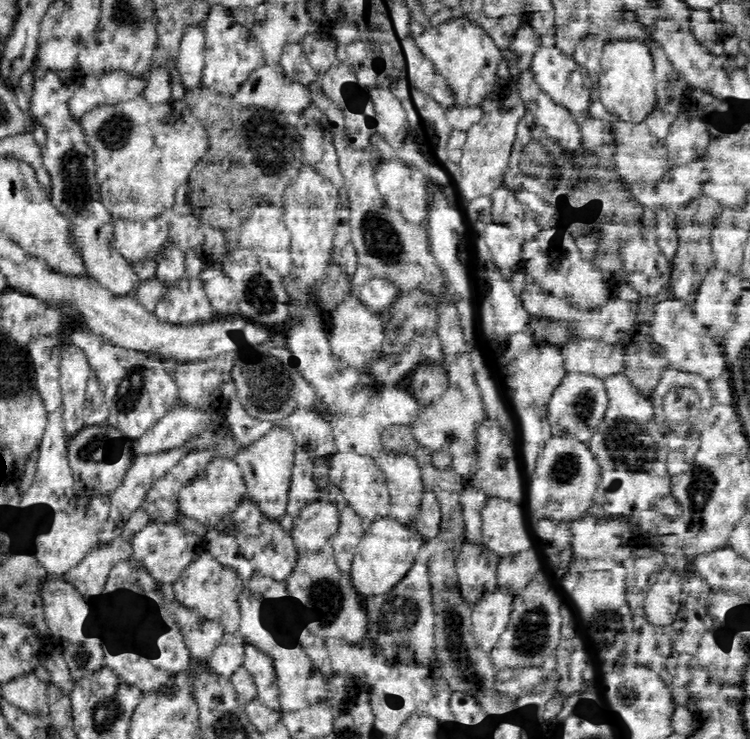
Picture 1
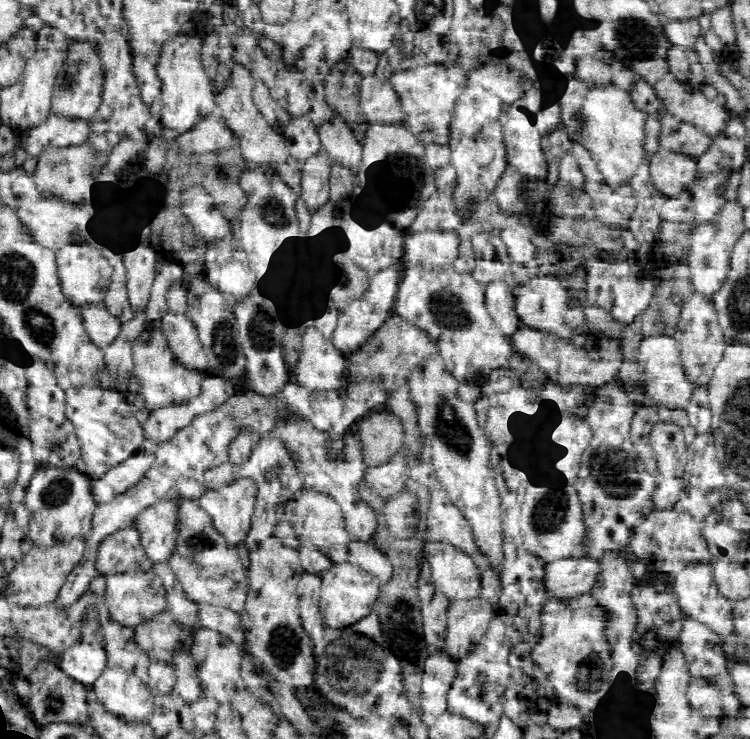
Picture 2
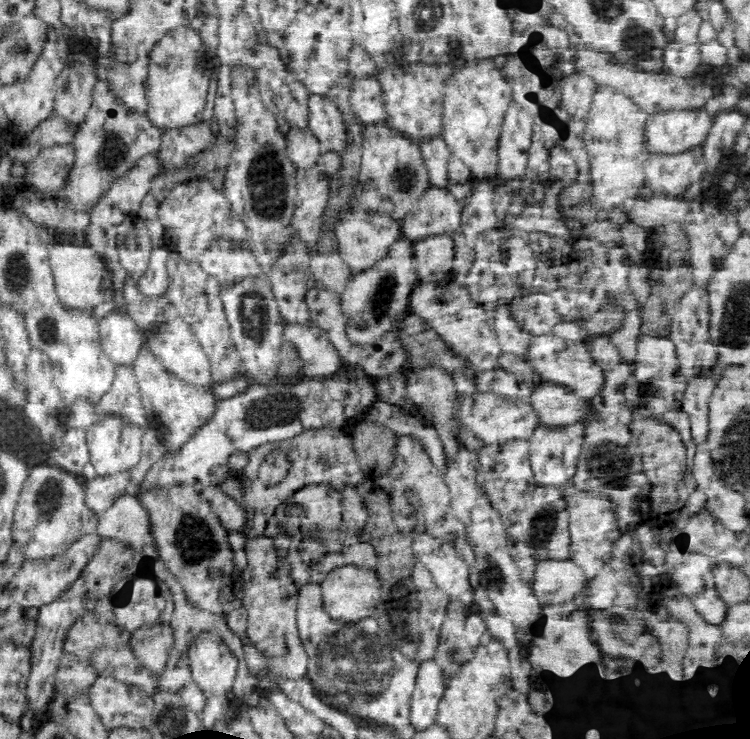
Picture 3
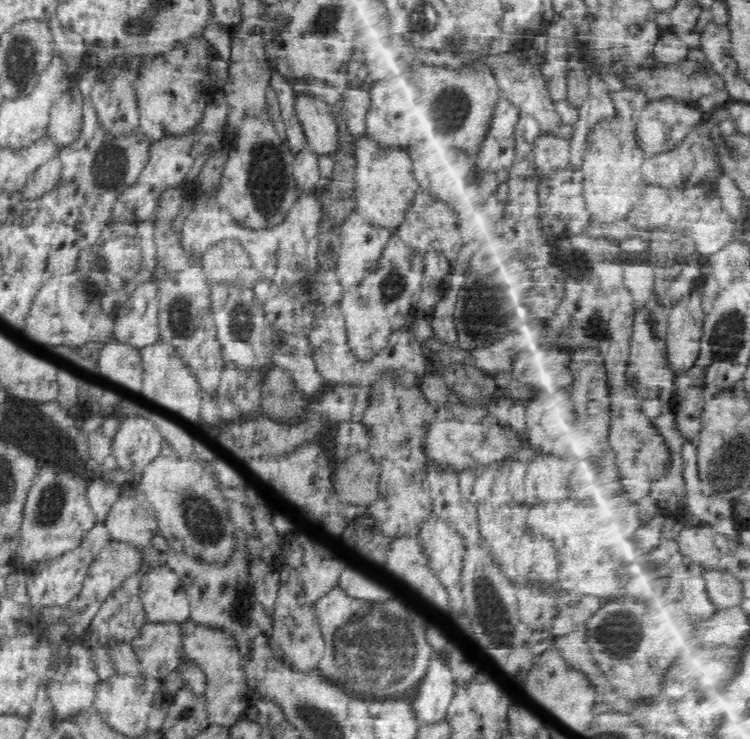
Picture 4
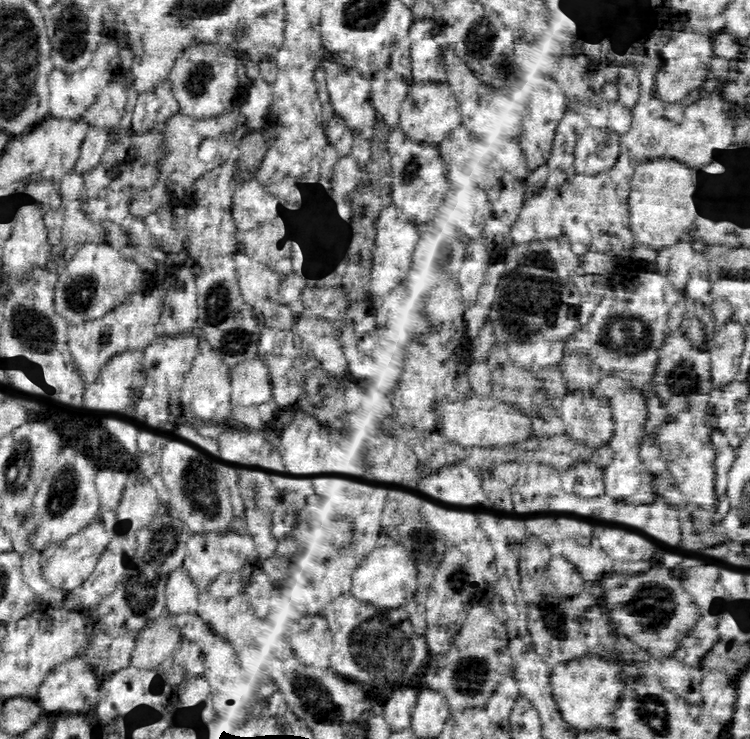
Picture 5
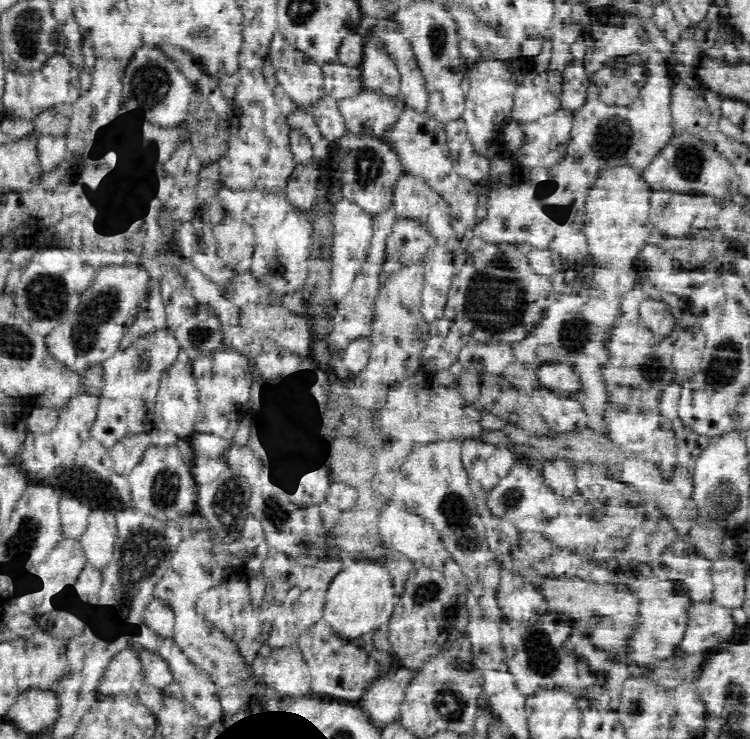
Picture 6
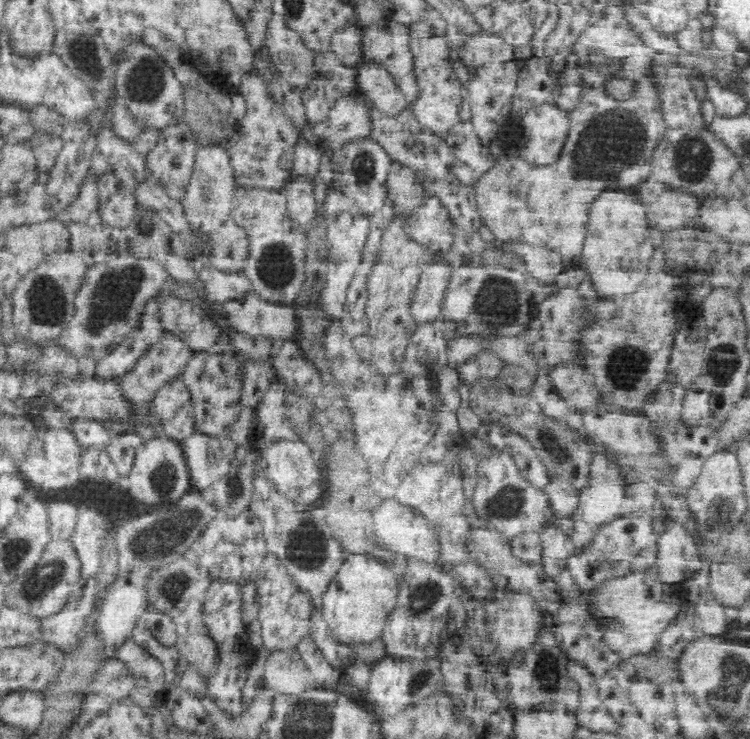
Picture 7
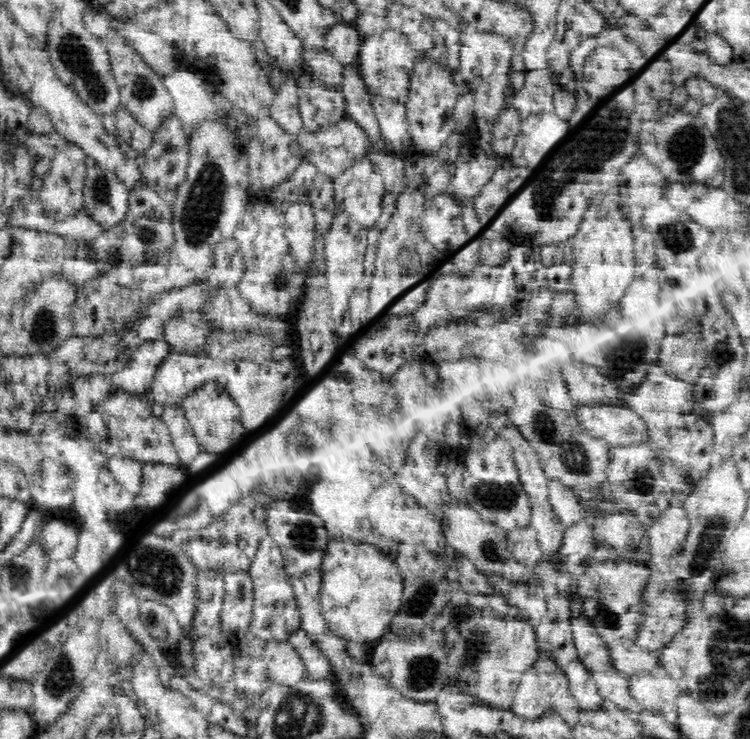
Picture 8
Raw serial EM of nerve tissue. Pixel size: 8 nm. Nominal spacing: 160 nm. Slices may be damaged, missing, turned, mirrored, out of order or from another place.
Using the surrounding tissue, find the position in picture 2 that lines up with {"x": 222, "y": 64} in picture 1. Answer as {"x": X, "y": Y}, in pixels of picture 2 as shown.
{"x": 186, "y": 107}

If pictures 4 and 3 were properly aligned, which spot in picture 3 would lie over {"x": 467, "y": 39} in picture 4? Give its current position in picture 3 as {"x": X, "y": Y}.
{"x": 473, "y": 42}

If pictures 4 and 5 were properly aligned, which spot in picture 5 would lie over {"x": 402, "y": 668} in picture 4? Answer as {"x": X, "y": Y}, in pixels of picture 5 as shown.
{"x": 406, "y": 671}

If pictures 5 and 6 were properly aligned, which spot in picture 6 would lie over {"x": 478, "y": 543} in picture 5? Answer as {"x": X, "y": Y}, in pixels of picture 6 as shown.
{"x": 446, "y": 562}

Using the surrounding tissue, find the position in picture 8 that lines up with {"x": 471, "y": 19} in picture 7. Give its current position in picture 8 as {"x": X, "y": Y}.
{"x": 472, "y": 29}

